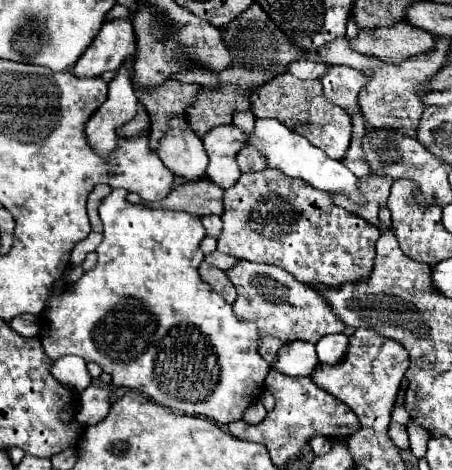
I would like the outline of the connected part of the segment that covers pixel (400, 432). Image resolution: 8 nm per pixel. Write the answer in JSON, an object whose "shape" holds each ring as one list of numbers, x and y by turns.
{"shape":[[393,423,393,425,389,427,389,437,393,439,393,443,395,443,399,449,407,449,407,447,409,447,409,441,407,441,407,429,405,429,405,425]]}

